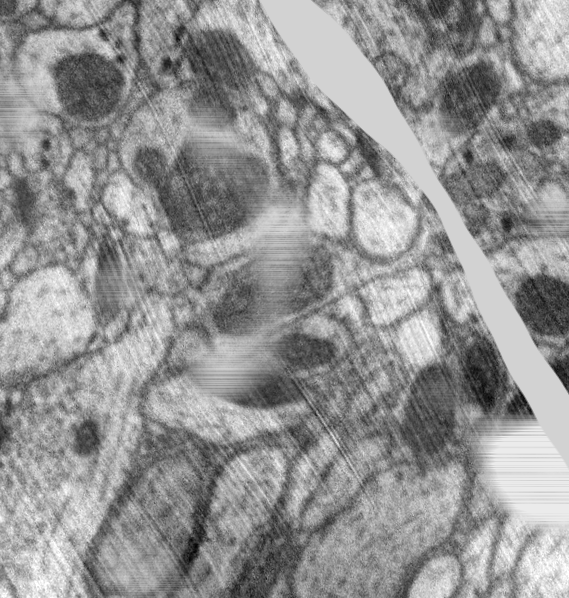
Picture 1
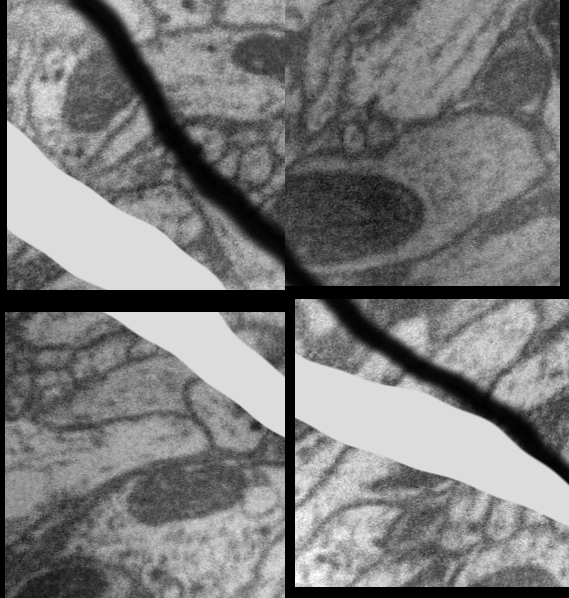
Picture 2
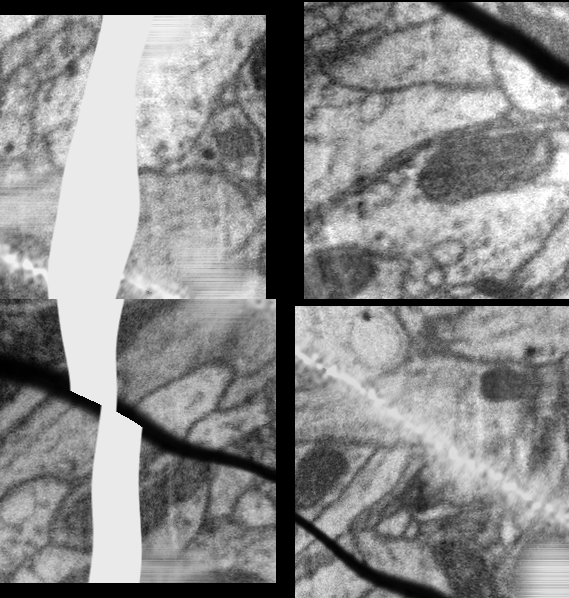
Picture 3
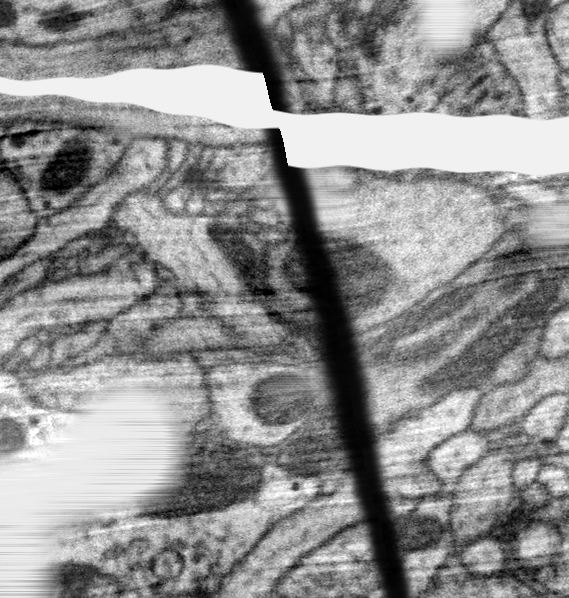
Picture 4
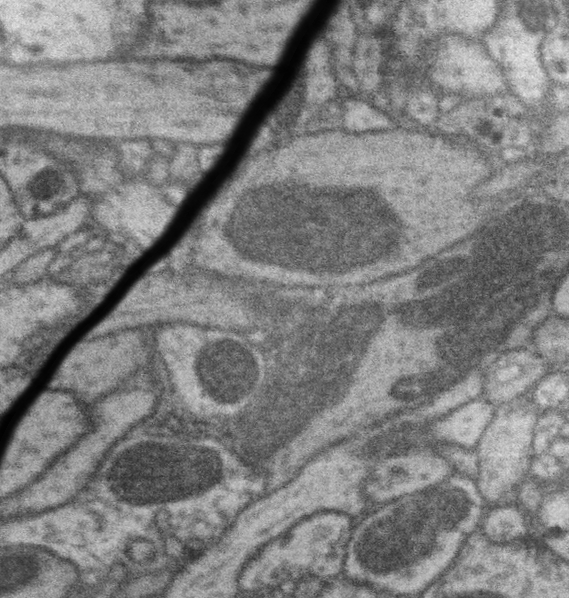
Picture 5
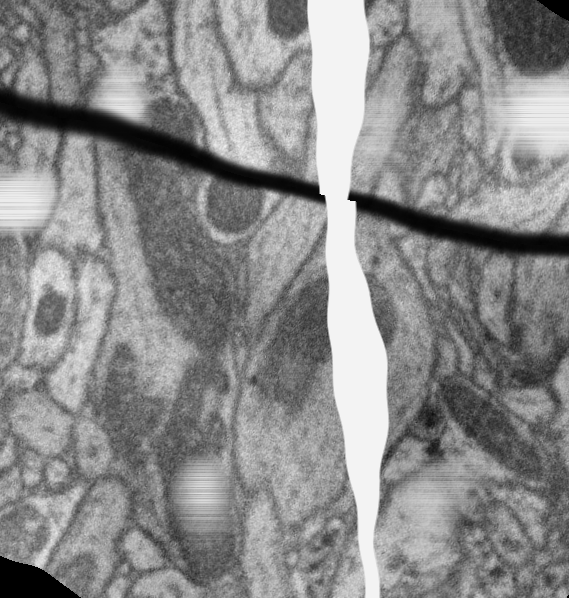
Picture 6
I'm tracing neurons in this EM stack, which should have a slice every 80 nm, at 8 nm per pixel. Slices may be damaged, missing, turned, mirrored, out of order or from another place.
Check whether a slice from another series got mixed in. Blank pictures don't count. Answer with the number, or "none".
1

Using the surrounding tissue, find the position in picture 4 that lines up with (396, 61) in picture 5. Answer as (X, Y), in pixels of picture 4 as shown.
(381, 66)

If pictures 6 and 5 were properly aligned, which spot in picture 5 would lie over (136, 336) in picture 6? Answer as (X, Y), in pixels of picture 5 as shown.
(386, 392)

